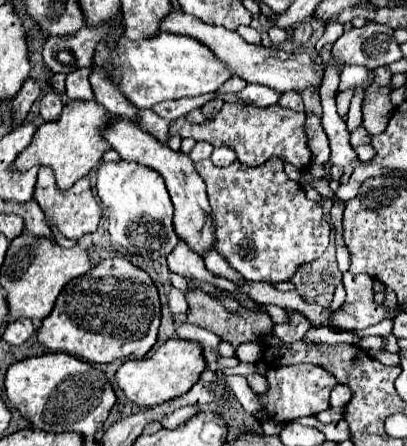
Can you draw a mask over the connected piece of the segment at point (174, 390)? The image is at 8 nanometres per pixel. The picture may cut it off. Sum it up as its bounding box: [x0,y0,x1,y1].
[114,338,206,408]

